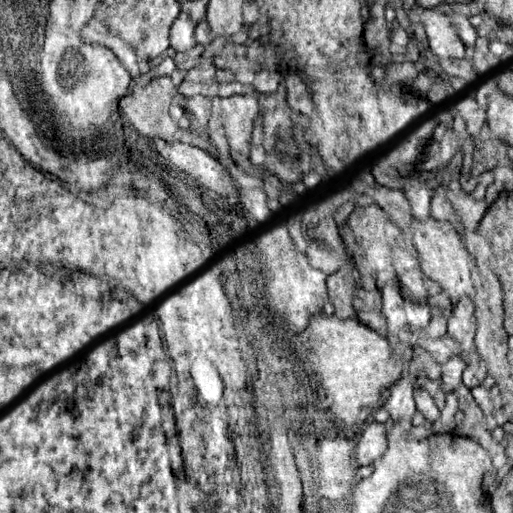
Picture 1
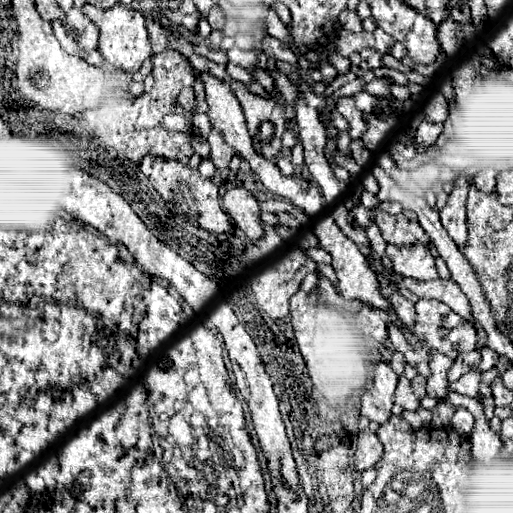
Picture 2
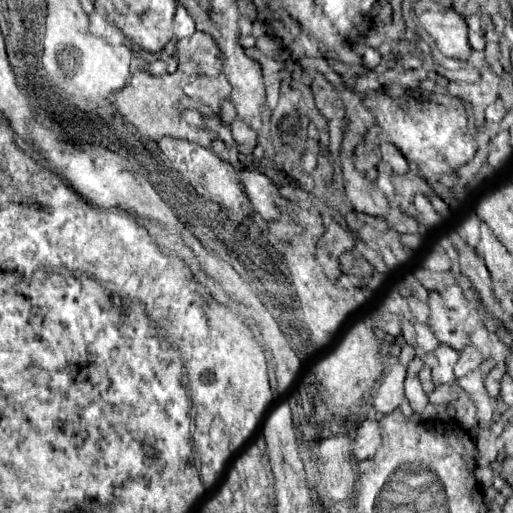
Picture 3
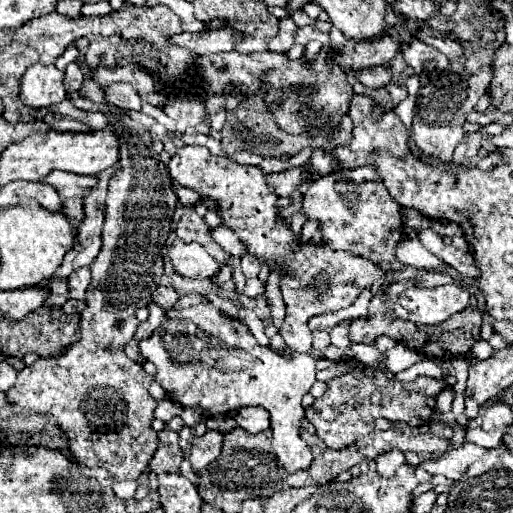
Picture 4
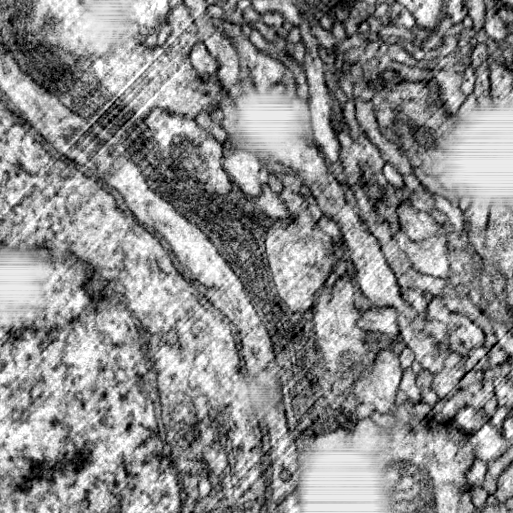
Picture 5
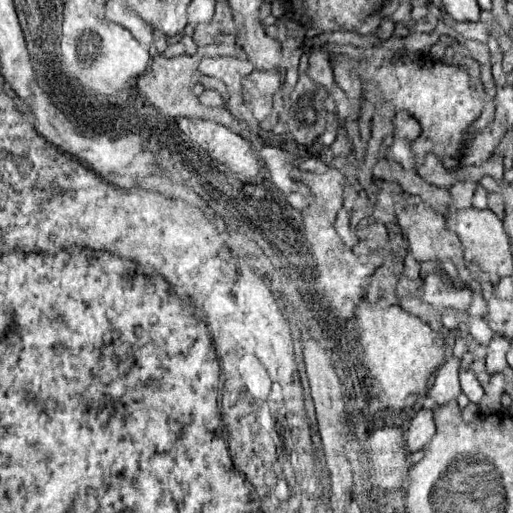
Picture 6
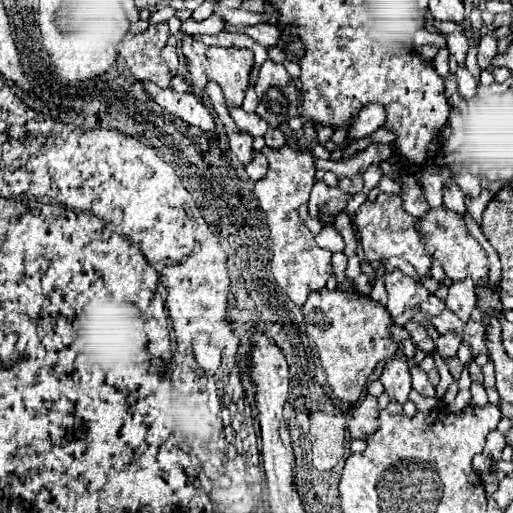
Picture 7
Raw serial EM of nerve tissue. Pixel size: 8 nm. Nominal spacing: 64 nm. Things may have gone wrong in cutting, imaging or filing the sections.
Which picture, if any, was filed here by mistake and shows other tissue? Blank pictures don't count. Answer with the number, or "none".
4

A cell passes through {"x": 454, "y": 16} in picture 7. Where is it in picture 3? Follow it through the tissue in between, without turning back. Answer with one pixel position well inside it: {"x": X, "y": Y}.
{"x": 449, "y": 30}

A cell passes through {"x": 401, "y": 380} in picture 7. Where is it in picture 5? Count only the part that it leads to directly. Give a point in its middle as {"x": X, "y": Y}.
{"x": 379, "y": 384}

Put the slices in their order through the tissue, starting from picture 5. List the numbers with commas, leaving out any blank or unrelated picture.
5, 2, 3, 6, 1, 7

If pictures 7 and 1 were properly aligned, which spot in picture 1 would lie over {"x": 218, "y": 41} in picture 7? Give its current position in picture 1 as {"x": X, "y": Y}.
{"x": 219, "y": 90}

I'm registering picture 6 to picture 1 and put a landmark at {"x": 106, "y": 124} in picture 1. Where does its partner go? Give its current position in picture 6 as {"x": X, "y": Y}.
{"x": 126, "y": 103}

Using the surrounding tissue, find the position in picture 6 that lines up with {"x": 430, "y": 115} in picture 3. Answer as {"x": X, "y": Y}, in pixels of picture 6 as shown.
{"x": 441, "y": 77}

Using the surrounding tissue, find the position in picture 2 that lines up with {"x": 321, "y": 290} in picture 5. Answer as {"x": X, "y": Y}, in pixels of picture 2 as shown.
{"x": 299, "y": 293}

